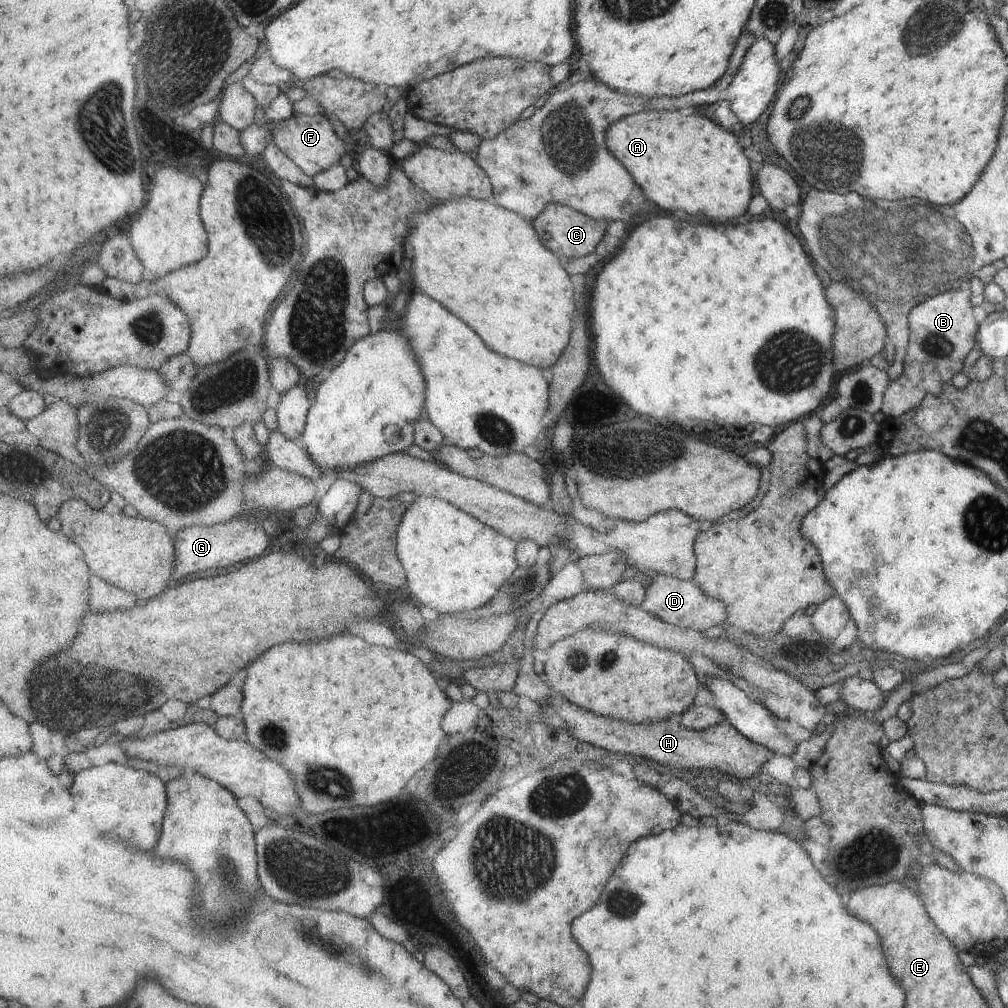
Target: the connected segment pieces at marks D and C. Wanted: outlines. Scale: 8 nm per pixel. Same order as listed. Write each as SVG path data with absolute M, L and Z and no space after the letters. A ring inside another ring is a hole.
M663 574L649 577L649 584L640 607L663 622L692 631L705 630L718 624L724 625L726 618L725 606L721 601L707 597L692 581L684 581Z
M551 203L537 219L533 220L543 244L547 244L547 248L557 256L569 258L581 258L593 254L607 232L609 226L607 223L597 222L597 219L561 203Z

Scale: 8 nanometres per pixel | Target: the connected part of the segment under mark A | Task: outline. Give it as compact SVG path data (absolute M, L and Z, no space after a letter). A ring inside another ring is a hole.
M645 111L618 120L606 137L608 148L647 192L646 198L667 212L681 210L707 222L727 222L741 216L751 200L749 160L743 156L735 136L707 118L679 111Z

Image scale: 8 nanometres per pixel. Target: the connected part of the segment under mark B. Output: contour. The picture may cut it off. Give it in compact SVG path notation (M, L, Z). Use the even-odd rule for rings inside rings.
M967 287L950 289L937 295L927 296L910 308L906 316L909 334L905 347L902 373L891 381L882 396L879 418L895 418L920 404L925 393L939 395L942 384L949 383L954 374L962 372L963 359L975 346L978 323L969 303Z

